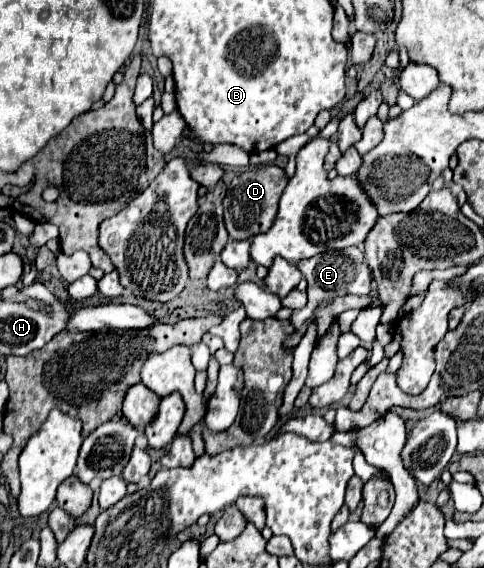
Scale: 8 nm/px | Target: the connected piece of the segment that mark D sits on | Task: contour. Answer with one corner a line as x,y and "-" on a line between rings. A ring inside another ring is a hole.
266,165
260,169
254,167
234,177
224,197
224,223
226,223
228,235
232,239
252,239
252,235
268,231
270,225
274,223
278,201
286,183
288,183
288,177
276,165

